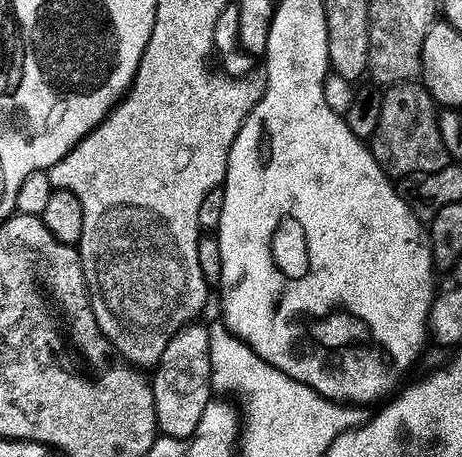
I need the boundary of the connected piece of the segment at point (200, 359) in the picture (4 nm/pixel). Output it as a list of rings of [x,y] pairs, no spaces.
[[[191,323],[179,331],[164,349],[164,355],[159,359],[152,373],[154,386],[154,406],[156,407],[156,423],[158,431],[164,437],[190,438],[204,415],[205,408],[212,400],[212,386],[210,384],[210,330],[204,324]]]

